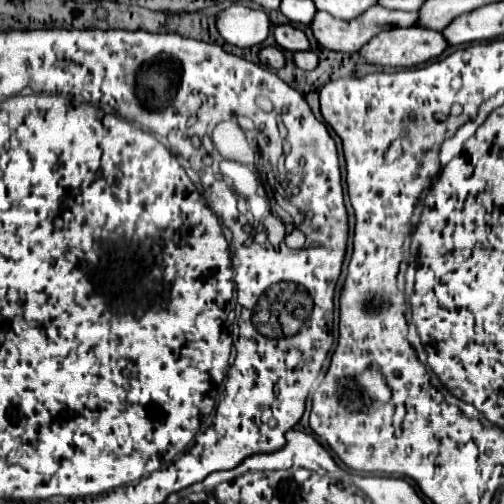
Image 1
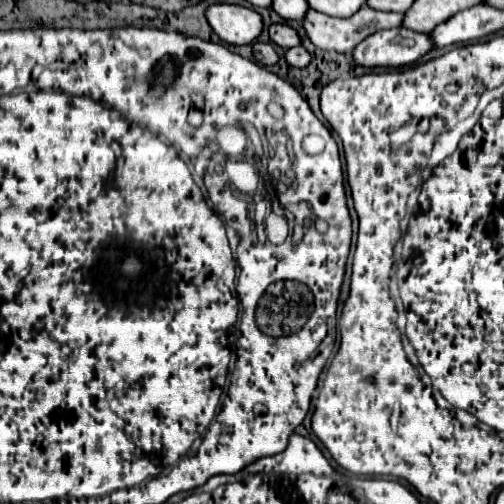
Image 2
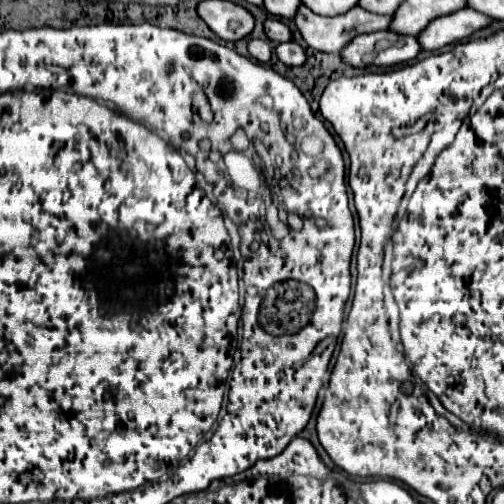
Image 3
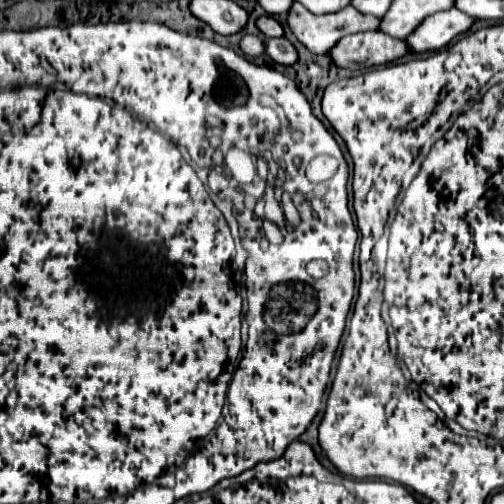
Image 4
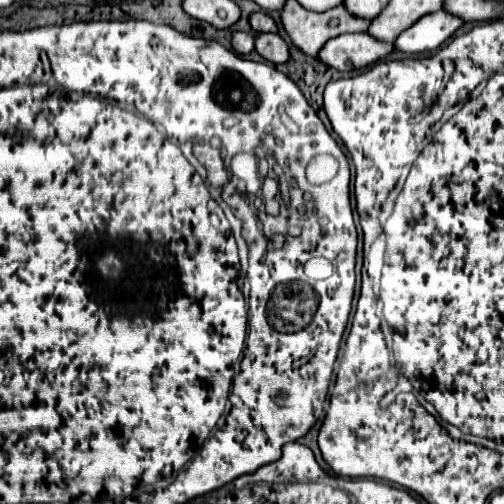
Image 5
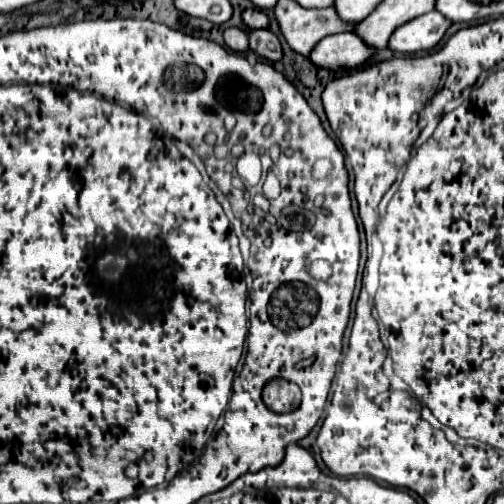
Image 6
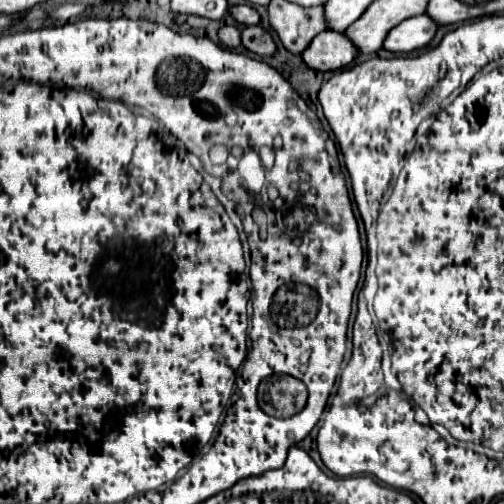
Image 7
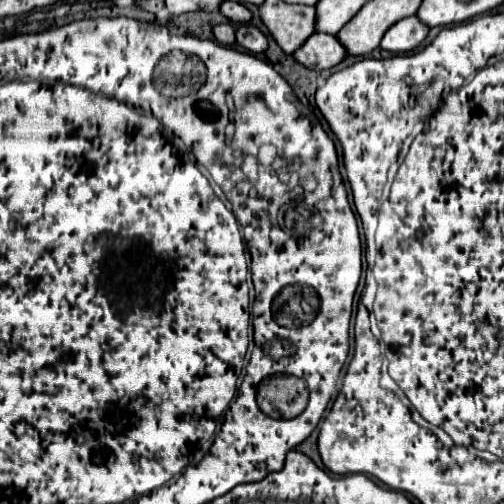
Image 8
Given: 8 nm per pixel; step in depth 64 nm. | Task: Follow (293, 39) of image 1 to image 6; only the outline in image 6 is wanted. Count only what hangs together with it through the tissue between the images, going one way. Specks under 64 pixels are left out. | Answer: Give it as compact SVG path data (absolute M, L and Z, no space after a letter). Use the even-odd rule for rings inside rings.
M246 8L242 12L242 22L248 28L266 28L268 26L268 16L264 12L260 12L258 8Z

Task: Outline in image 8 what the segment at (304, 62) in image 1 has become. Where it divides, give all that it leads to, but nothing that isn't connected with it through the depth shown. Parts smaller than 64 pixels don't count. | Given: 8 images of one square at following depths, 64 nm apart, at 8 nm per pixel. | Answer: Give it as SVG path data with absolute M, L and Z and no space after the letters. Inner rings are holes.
M240 24L236 28L236 42L254 54L264 52L268 48L266 36L256 26L250 26L250 24Z

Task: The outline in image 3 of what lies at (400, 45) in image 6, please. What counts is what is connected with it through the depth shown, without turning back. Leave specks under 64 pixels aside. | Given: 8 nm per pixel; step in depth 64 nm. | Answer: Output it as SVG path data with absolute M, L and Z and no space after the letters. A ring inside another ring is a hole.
M462 8L460 12L452 12L448 16L440 16L440 20L432 20L424 32L418 34L420 48L422 50L440 50L448 44L454 44L462 38L468 38L482 26L490 24L492 18L472 10L472 8Z

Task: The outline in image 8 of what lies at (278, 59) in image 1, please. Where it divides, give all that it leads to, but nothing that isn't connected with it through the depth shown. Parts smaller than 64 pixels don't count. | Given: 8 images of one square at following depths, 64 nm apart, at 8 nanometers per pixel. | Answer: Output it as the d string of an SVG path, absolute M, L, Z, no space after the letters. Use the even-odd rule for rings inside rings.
M218 24L218 26L214 26L214 36L216 36L216 40L220 44L226 44L226 46L236 42L236 38L234 38L234 26L232 24Z

